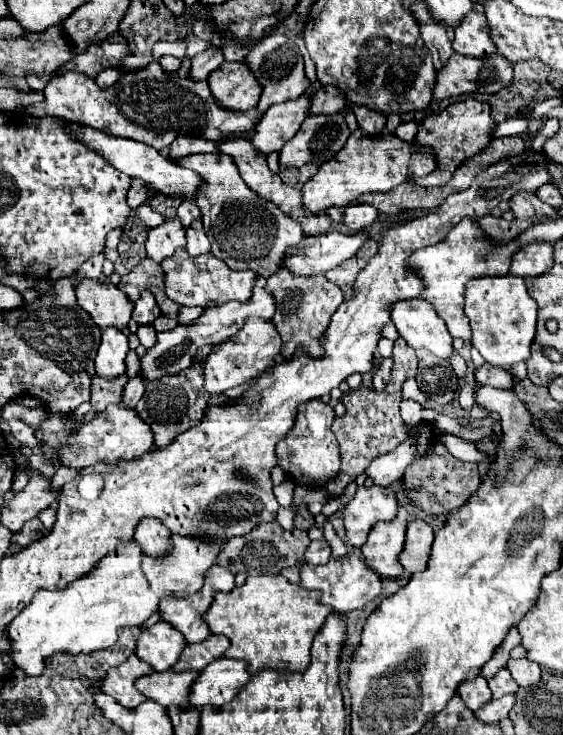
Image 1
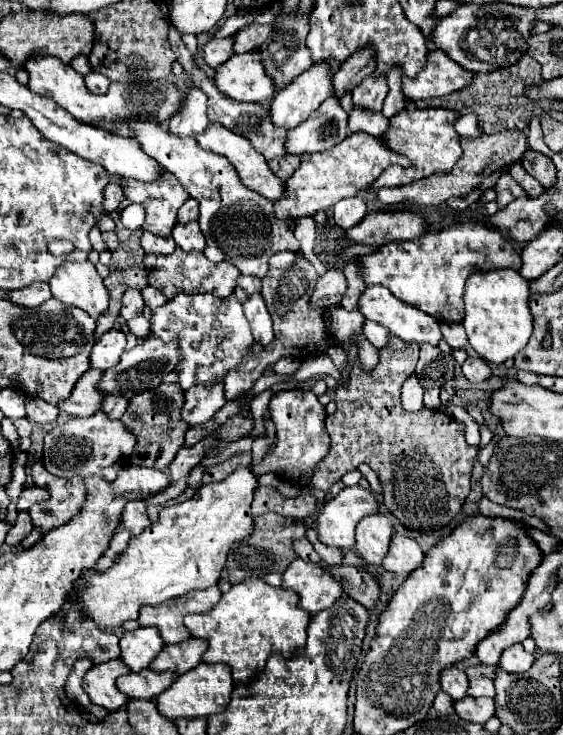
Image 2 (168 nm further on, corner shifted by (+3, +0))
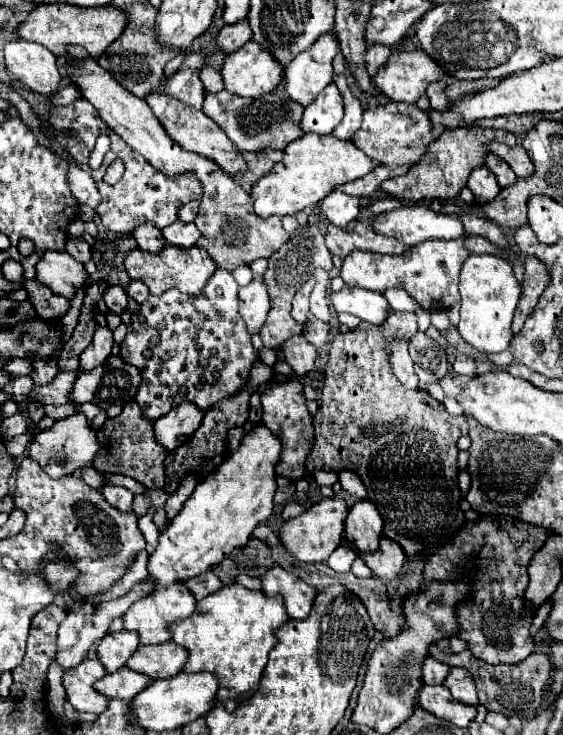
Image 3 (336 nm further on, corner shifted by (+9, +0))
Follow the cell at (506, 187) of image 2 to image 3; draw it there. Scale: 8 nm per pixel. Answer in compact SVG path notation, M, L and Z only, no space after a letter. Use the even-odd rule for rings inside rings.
M486 166L476 168L476 170L468 176L466 186L472 190L476 202L480 202L480 204L490 202L490 200L498 194L498 190L500 190L500 186L498 186L494 174L490 174Z

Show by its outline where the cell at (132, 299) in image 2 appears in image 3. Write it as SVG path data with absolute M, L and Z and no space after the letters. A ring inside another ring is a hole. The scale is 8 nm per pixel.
M106 286L106 292L104 292L104 304L112 310L112 312L116 312L116 314L120 314L124 308L126 308L126 292L124 292L124 288L122 286Z

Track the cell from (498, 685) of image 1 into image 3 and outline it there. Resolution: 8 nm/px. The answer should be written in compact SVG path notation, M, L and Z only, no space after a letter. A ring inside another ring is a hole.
M450 668L450 676L446 676L446 684L444 686L450 690L454 700L458 700L462 704L470 704L470 706L478 704L476 686L474 686L474 680L472 680L468 670Z

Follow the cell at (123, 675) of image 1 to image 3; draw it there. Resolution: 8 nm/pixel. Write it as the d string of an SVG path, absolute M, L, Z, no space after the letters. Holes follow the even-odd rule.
M82 660L78 666L70 668L70 672L64 672L64 690L66 700L78 710L78 712L94 712L100 714L108 706L108 698L98 694L94 690L94 680L102 678L106 670L98 660Z

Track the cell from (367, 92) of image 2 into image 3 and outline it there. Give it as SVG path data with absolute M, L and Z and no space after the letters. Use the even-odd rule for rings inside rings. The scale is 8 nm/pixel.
M372 44L366 52L366 66L368 66L368 74L372 76L378 68L382 68L382 64L388 60L388 56L392 54L392 48L382 46L382 44Z

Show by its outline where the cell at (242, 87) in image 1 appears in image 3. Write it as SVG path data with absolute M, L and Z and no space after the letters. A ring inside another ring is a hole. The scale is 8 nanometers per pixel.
M254 40L246 42L236 52L230 52L222 66L224 88L238 96L260 96L264 92L272 92L282 82L282 72L282 64L278 64L278 60L274 60L274 56L270 56L270 52Z

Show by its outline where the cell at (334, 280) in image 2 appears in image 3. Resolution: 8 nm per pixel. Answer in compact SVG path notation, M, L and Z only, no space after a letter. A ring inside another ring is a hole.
M310 278L294 296L294 304L292 304L292 318L300 324L306 322L306 314L308 314L308 296L310 296L310 290L314 288L314 278Z

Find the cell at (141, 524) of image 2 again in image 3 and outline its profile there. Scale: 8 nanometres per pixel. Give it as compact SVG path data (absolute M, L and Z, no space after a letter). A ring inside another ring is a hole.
M106 484L106 486L102 488L102 494L104 494L104 498L106 498L114 508L118 508L118 510L122 510L122 512L132 510L132 498L134 498L134 494L132 494L130 490L126 490L126 488L122 488L122 486Z

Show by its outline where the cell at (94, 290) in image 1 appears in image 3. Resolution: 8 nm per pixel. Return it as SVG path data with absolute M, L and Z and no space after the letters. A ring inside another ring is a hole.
M48 250L36 264L36 280L66 298L72 298L76 290L84 286L86 278L84 264L64 250Z

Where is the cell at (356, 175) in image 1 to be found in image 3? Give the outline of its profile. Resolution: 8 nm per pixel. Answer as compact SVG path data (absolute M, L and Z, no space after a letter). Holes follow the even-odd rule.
M304 134L302 138L290 142L284 148L282 162L276 162L272 172L262 176L252 186L250 196L254 200L254 212L260 218L268 218L274 214L276 216L296 214L308 206L318 204L338 184L346 184L356 178L362 178L374 168L376 168L374 160L368 158L362 150L358 150L350 140L338 140L334 136Z

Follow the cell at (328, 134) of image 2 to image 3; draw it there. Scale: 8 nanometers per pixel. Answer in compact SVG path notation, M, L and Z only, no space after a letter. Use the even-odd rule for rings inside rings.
M332 82L314 98L312 104L306 106L302 128L304 132L330 134L340 124L342 114L344 114L344 102L336 84Z

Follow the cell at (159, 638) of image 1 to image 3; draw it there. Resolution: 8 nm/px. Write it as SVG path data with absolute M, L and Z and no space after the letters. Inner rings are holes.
M128 630L110 632L98 642L96 658L102 662L106 672L116 672L136 652L138 644L140 642L138 642L138 634L136 632L128 632Z

